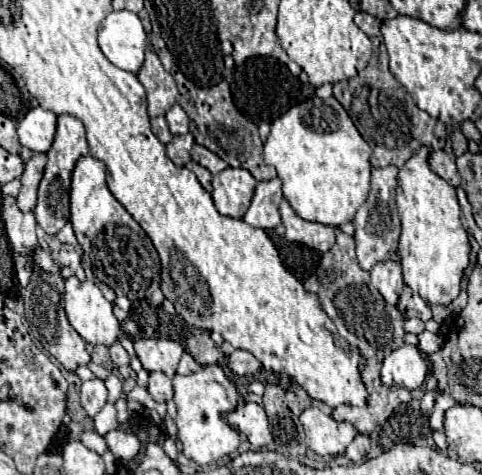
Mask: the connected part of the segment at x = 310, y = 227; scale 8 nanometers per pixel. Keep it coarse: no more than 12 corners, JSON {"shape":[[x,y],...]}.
{"shape":[[281,201],[285,239],[325,253],[333,227],[301,219]]}

